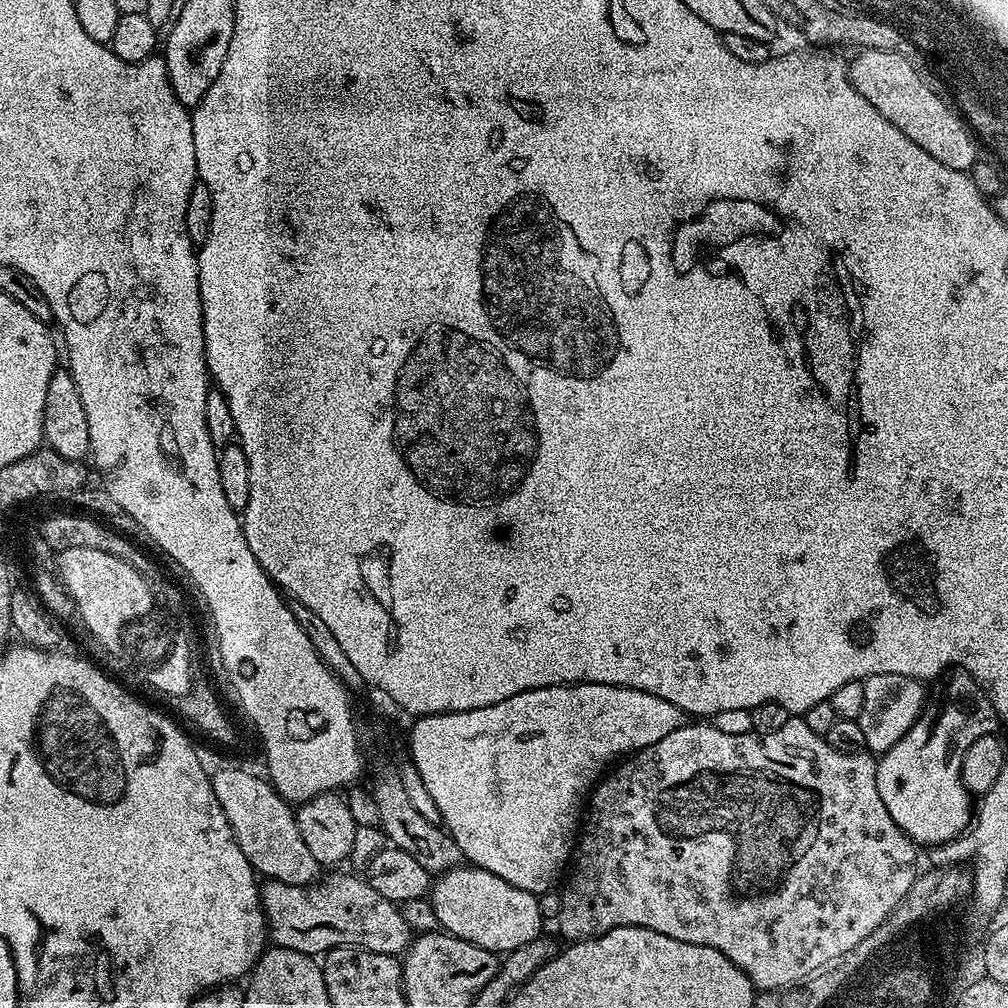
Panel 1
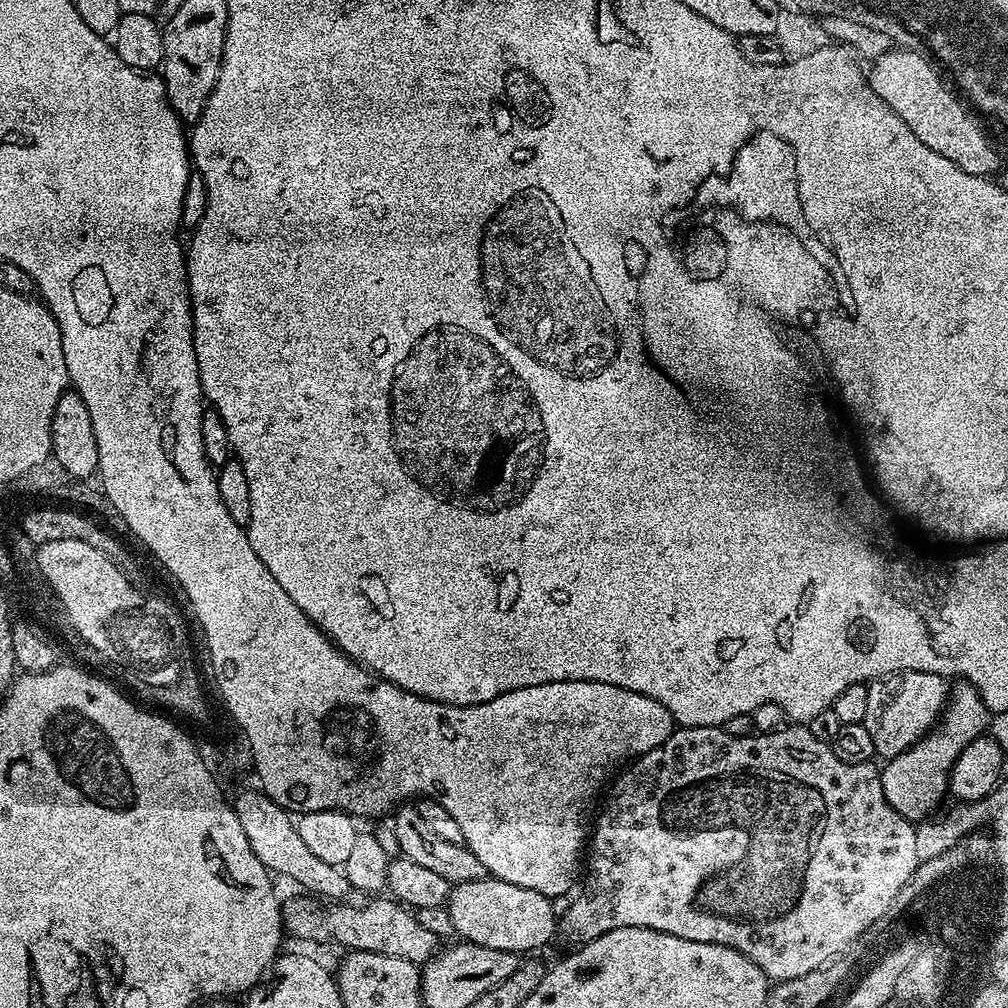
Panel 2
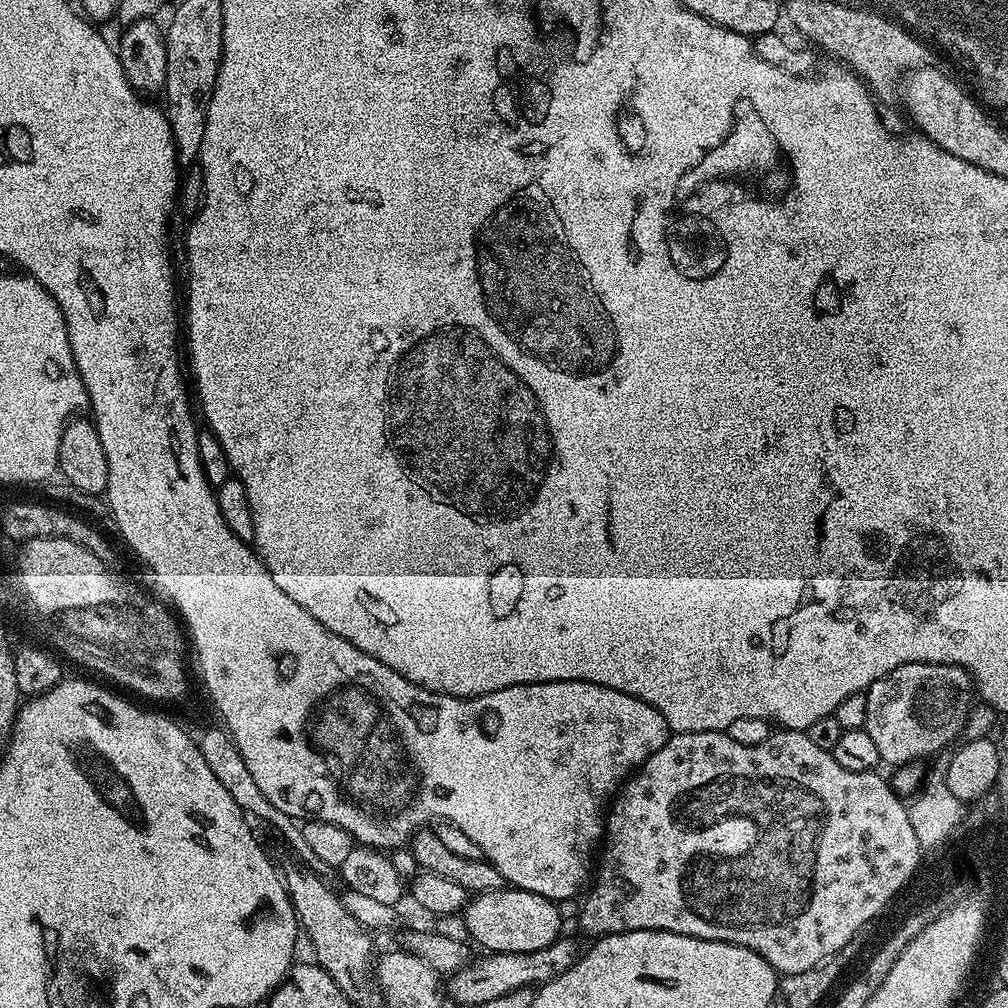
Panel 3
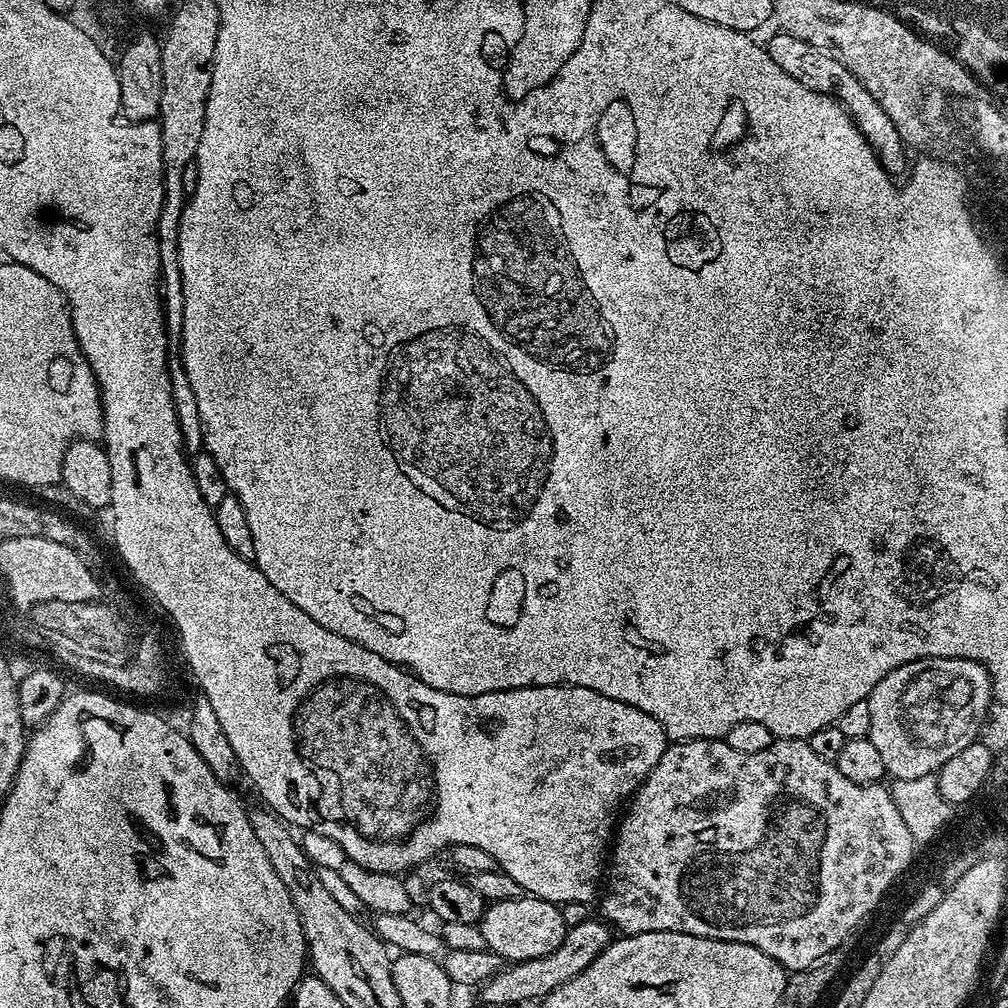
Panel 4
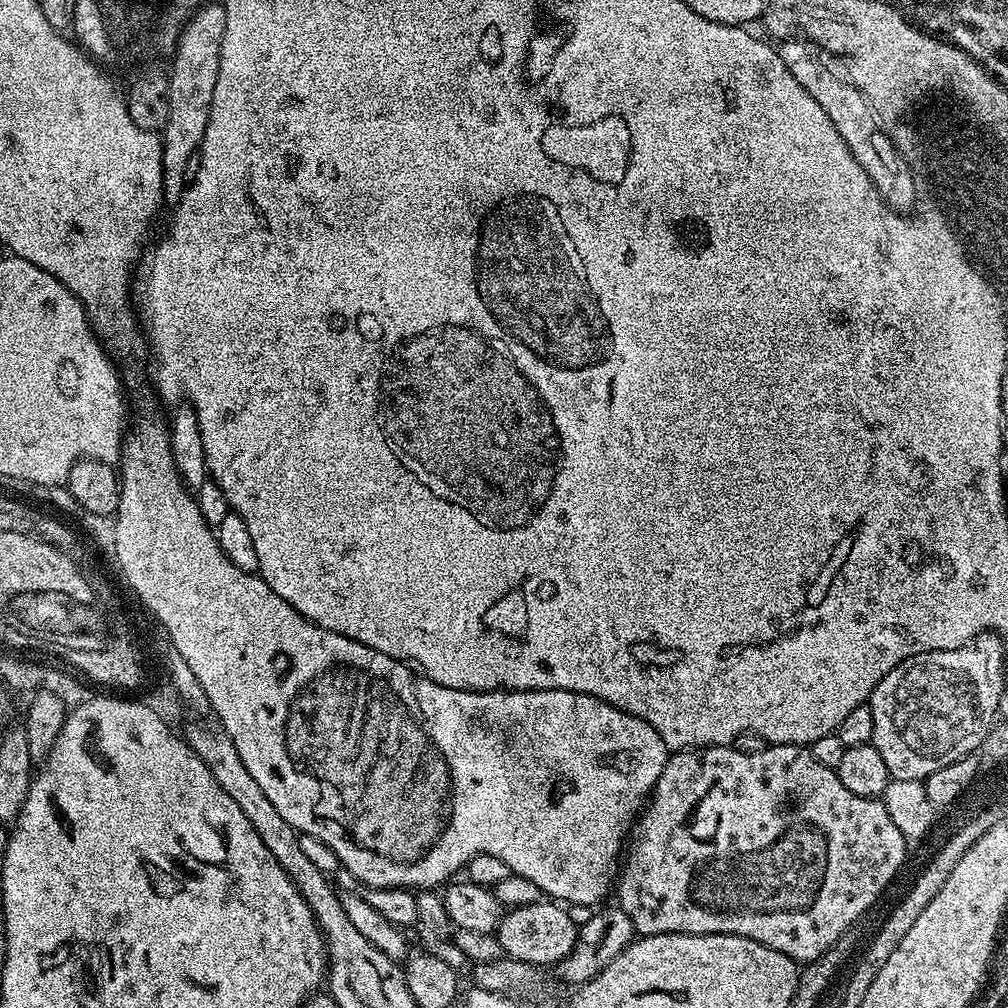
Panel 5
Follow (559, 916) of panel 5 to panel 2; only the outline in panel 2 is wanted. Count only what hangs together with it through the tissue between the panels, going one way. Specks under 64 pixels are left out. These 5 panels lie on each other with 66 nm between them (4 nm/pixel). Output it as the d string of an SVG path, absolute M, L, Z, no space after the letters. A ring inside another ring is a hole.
M495 878L455 885L446 907L450 922L454 922L456 936L461 941L490 946L490 950L532 954L535 948L550 943L552 935L555 937L558 932L558 918L549 897L538 894L538 890L514 886Z

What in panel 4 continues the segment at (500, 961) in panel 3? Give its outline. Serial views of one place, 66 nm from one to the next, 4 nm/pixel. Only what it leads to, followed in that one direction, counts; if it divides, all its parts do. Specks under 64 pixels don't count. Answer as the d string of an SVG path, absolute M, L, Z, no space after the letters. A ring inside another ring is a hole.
M589 918L578 926L569 928L568 933L562 938L562 946L558 950L550 950L542 958L518 960L501 967L486 983L479 985L480 1000L484 1004L524 1004L527 1000L533 1002L549 996L558 986L570 982L570 978L578 978L602 950L612 943L614 932L603 919Z

